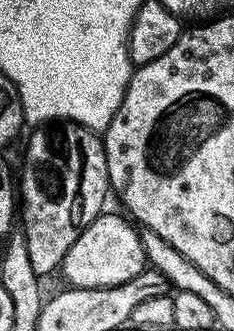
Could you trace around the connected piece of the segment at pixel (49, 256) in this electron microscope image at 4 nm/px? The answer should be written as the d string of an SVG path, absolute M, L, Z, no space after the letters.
M67 121L40 125L33 131L36 132L24 147L24 168L18 171L18 211L22 216L24 240L34 273L47 277L55 267L57 270L63 264L66 253L70 253L70 245L74 245L81 233L105 210L104 198L110 195L110 184L104 141L97 132Z

